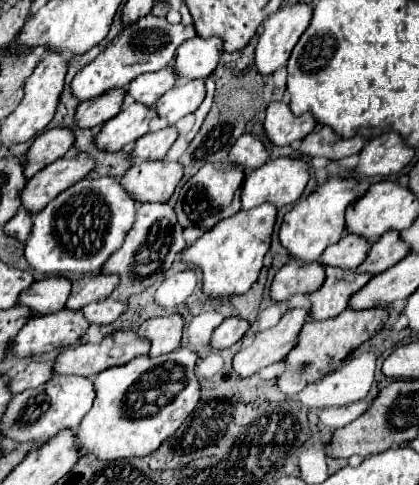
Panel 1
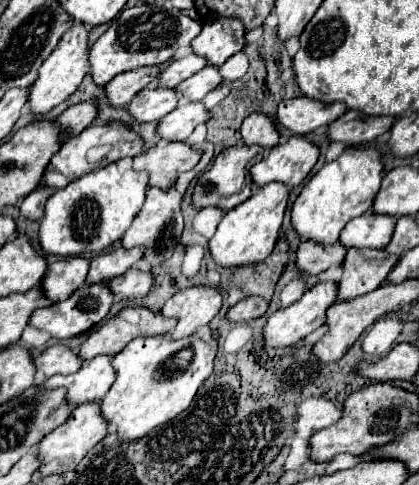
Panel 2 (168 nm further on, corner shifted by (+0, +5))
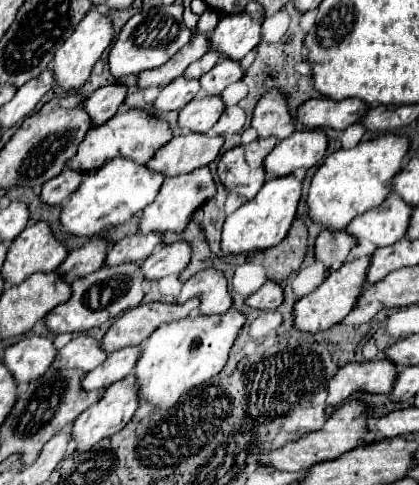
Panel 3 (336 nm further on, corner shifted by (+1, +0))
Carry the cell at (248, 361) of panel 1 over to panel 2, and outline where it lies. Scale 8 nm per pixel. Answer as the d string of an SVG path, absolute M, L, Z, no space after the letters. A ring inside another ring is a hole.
M328 280L328 282L320 282L316 286L312 286L298 302L290 304L288 308L280 308L276 310L270 318L268 324L264 326L264 346L266 348L284 348L284 346L292 346L298 340L306 338L308 334L312 334L316 328L320 328L326 322L326 310L336 302L336 286L338 282Z

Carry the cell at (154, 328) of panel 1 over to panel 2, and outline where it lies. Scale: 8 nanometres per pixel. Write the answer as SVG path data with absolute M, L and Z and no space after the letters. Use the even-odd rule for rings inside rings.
M190 286L176 292L162 308L164 316L178 318L176 328L170 336L184 338L190 336L196 328L210 324L210 320L222 308L222 292L216 286Z

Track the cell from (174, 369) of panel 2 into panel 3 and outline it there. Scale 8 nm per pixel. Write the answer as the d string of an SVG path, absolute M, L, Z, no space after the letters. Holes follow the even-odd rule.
M229 309L223 315L201 317L193 315L183 321L163 323L151 337L141 345L141 355L135 363L135 379L139 399L153 407L153 411L167 413L175 407L187 391L215 377L227 363L229 349L245 323L245 315Z

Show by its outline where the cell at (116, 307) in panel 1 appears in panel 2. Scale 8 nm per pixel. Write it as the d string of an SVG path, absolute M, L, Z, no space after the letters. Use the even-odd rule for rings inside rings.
M132 266L126 274L112 280L112 292L122 298L140 298L146 296L152 286L152 272L140 270L138 266Z

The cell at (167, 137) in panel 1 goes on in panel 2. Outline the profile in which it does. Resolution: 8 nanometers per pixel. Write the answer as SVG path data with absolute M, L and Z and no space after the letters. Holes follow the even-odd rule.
M182 102L158 122L158 134L166 140L188 140L194 128L210 120L202 102Z

